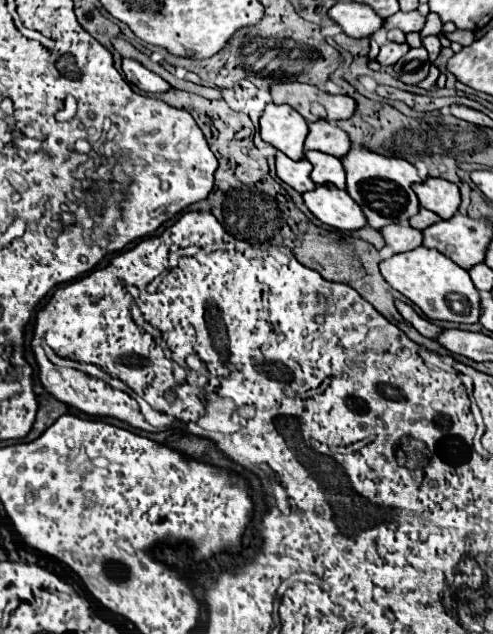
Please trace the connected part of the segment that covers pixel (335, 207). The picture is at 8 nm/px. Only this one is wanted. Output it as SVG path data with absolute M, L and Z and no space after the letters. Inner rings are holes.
M315 186L315 190L303 194L303 200L311 214L331 228L351 232L367 224L357 202L337 186Z

